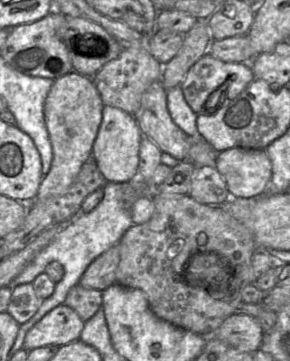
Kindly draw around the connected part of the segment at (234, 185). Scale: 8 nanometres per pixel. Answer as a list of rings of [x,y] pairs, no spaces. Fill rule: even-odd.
[[[230,148],[219,152],[215,168],[226,183],[229,196],[236,198],[263,195],[272,176],[265,149]]]

